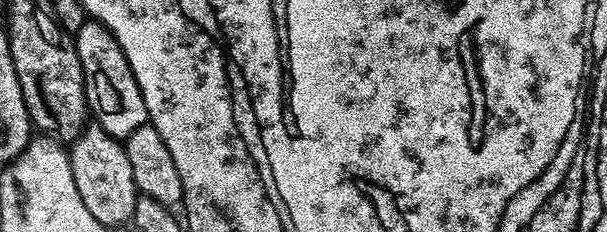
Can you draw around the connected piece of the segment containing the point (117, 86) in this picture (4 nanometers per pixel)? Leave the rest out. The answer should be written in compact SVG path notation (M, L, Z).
M84 20L74 31L78 60L84 73L84 90L87 109L94 116L95 125L101 126L106 133L115 138L126 140L130 132L148 122L146 100L138 88L138 80L126 60L126 52L118 44L116 37L102 23Z

